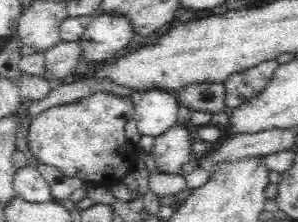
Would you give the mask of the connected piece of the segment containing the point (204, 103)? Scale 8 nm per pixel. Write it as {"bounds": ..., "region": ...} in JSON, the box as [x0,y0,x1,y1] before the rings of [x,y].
{"bounds":[175,81,225,115],"region":[[[197,81],[175,90],[180,106],[211,115],[225,108],[225,82]]]}

